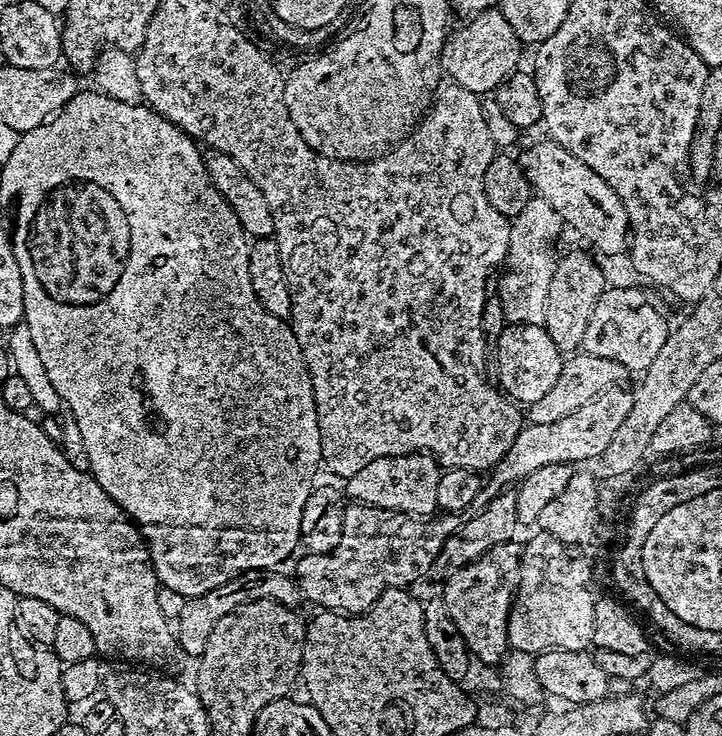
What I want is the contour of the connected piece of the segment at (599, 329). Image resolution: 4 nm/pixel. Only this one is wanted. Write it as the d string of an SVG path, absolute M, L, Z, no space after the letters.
M608 286L602 298L594 302L594 310L590 310L590 322L586 325L582 348L598 358L614 358L614 362L622 362L629 373L642 374L662 351L662 346L666 346L669 331L667 318L642 289Z

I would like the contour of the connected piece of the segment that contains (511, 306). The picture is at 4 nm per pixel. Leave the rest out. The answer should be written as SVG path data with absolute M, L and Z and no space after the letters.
M533 195L518 215L510 220L510 246L506 269L508 273L500 280L498 295L502 302L504 318L508 324L543 324L546 318L546 302L550 294L550 278L554 278L554 270L558 259L552 253L551 240L560 236L561 218L554 212L550 203L539 195Z

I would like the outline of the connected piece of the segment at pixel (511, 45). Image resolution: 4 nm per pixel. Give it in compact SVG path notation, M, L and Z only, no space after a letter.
M498 10L475 13L471 18L465 19L463 23L464 25L462 25L457 32L455 29L455 31L445 39L444 49L440 55L443 75L447 77L451 83L462 86L471 92L477 94L495 93L496 87L498 87L510 73L517 71L519 64L516 63L519 62L520 51L522 51L521 42L514 34L514 30L510 30L510 22L506 22L506 18Z

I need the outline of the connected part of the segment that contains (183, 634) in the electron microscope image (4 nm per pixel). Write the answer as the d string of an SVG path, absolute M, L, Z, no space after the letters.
M279 567L246 570L242 575L230 578L230 582L222 582L222 586L214 586L214 590L206 590L206 594L187 597L182 610L174 617L174 631L179 651L192 652L192 654L202 651L210 638L210 630L214 630L218 618L226 618L226 614L230 614L230 610L234 610L239 604L265 600L278 602L293 610L299 609L299 604L305 603L304 591L289 573L287 576L280 571L284 570Z

